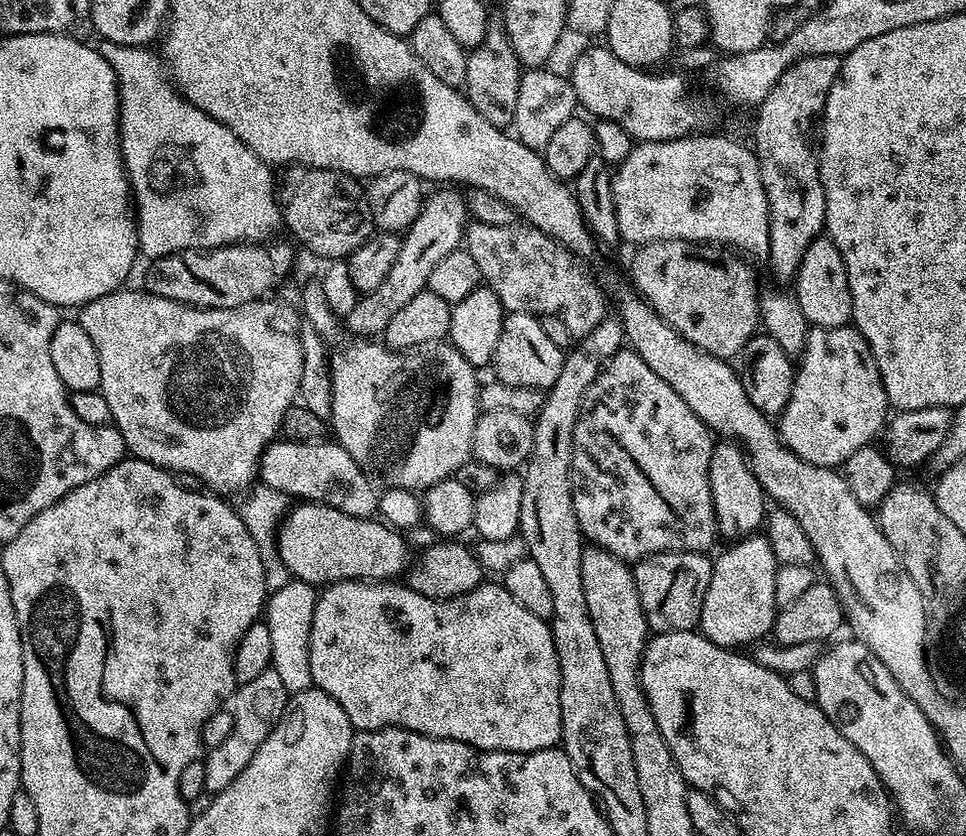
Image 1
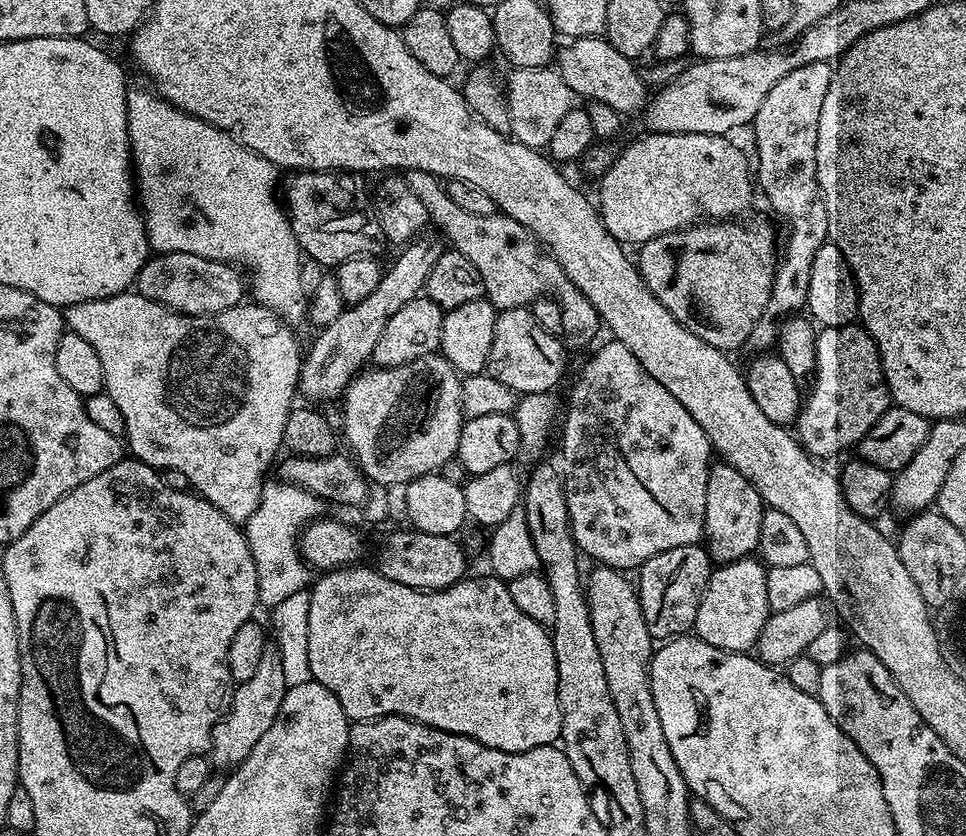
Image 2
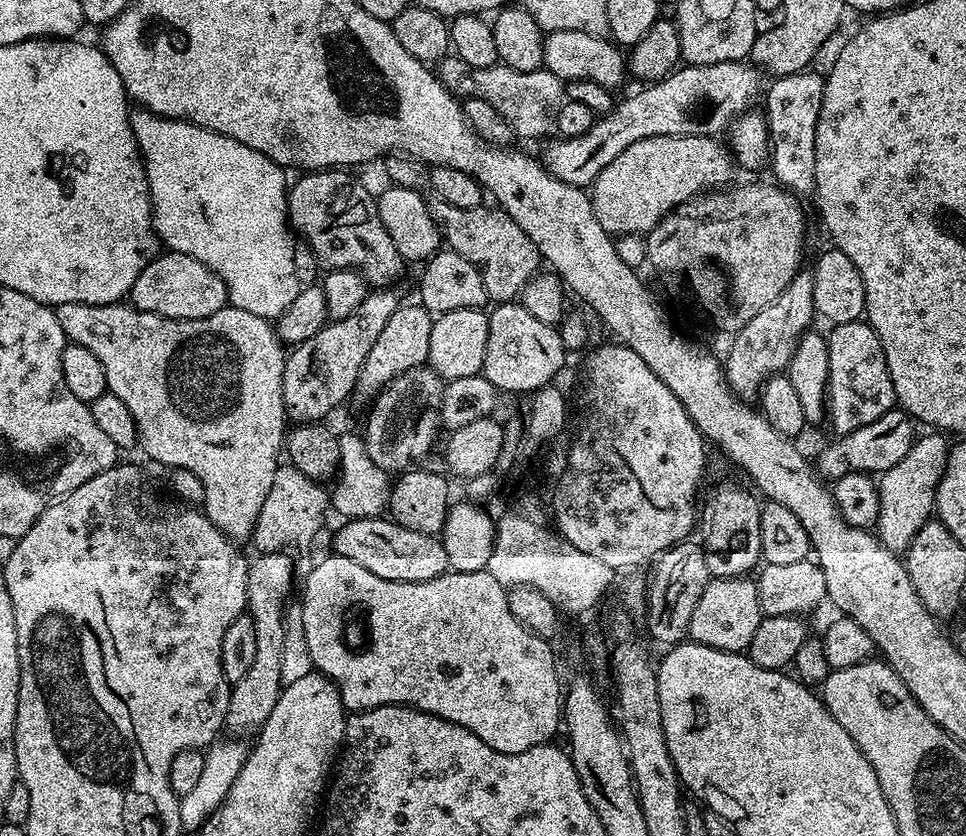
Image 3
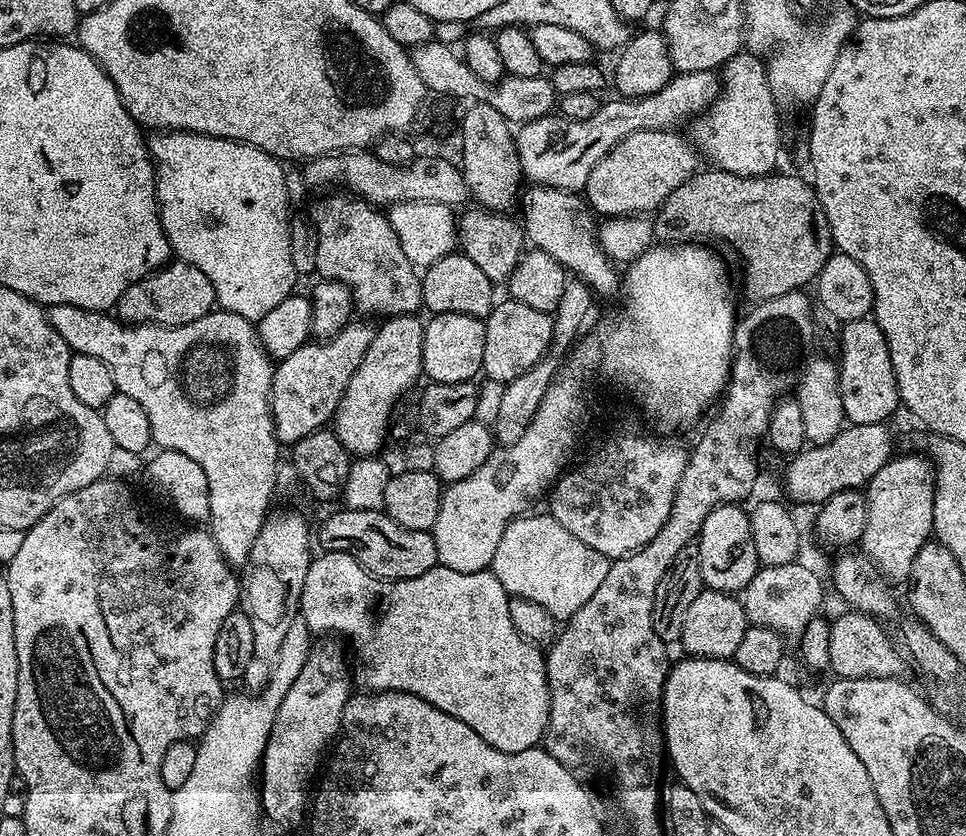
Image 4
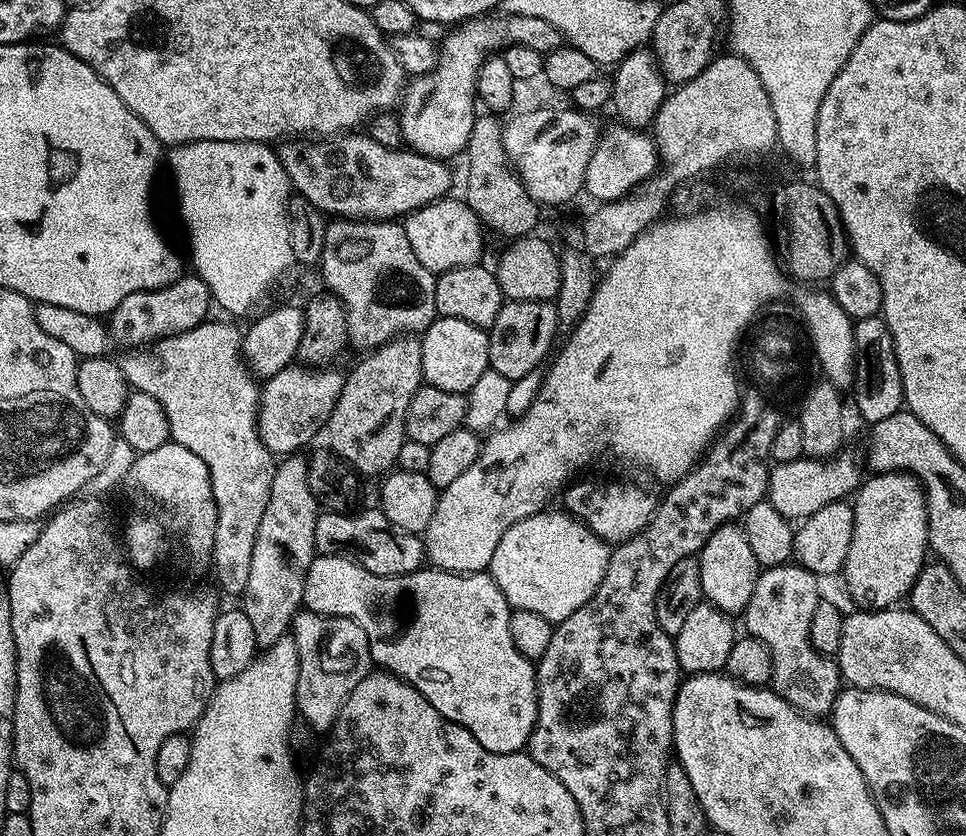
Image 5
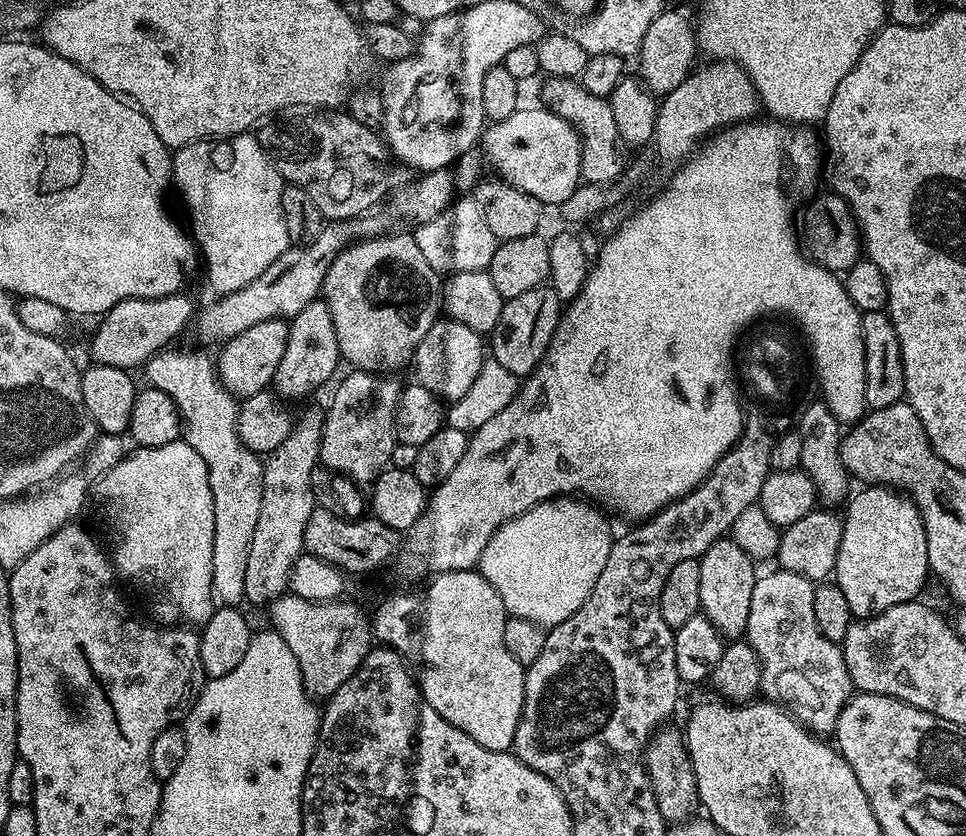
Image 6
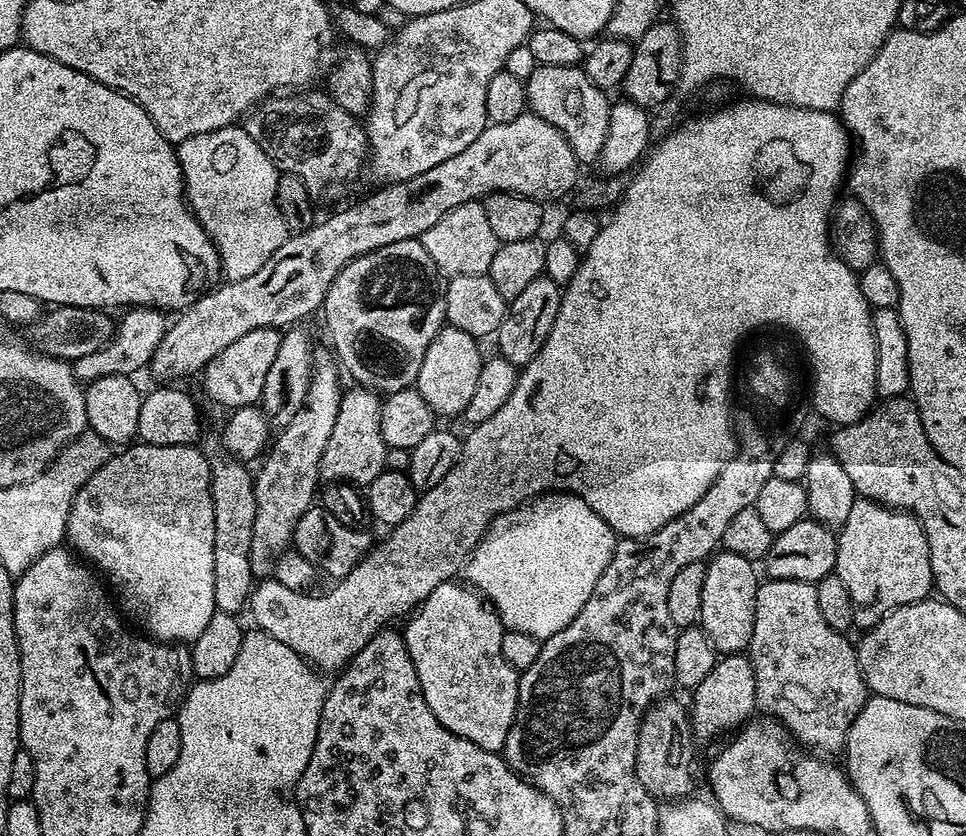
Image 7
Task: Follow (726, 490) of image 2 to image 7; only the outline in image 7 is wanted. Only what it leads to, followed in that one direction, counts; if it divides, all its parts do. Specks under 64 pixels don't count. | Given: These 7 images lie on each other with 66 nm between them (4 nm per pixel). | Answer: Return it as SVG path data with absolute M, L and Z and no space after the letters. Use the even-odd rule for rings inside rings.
M720 550L707 561L706 582L702 582L702 610L699 627L720 654L740 654L754 634L757 565L727 550Z

